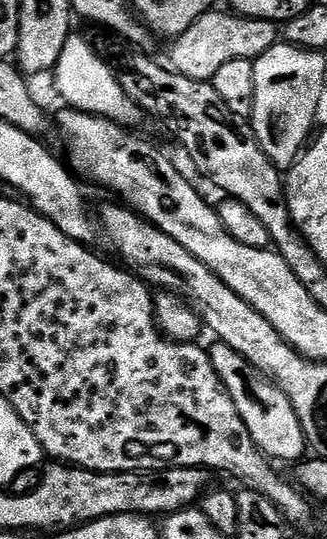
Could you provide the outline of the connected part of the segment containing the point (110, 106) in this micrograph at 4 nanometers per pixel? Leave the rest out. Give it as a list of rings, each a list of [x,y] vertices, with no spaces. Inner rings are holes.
[[[86,36],[68,37],[61,51],[61,59],[55,64],[53,78],[55,89],[64,97],[66,104],[83,113],[94,113],[96,117],[106,117],[108,121],[118,121],[127,127],[141,117],[141,110],[122,90],[116,70],[104,58],[100,57],[91,46]]]

